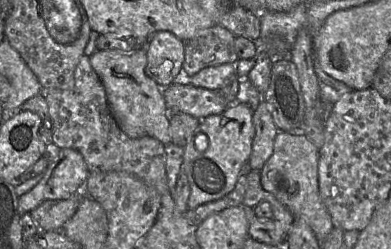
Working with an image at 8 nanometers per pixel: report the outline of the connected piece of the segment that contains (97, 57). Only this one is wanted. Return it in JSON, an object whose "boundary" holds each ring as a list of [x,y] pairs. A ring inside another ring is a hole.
{"boundary":[[[146,49],[133,52],[119,50],[96,51],[89,57],[90,64],[100,78],[110,112],[119,128],[130,138],[151,136],[164,145],[171,142],[169,132],[170,113],[166,107],[162,88],[146,73]]]}

